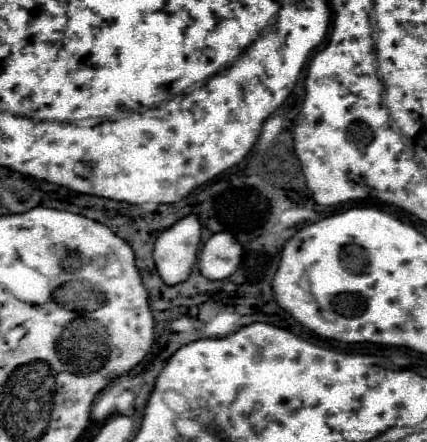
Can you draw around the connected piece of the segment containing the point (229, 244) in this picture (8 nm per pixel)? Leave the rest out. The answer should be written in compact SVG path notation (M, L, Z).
M218 232L203 245L197 267L203 277L211 281L221 281L233 275L244 254L242 245L231 233Z

